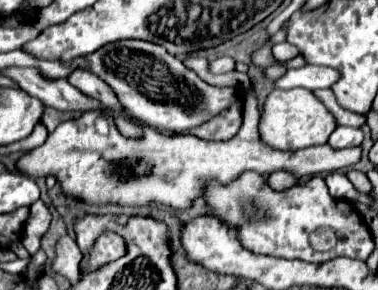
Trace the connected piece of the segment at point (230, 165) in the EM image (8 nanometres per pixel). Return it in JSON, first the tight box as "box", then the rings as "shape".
{"box":[18,90,360,210],"shape":[[[248,90],[246,104],[248,110],[244,112],[240,132],[226,142],[206,142],[192,136],[164,136],[154,128],[144,130],[144,140],[128,140],[120,136],[116,128],[110,128],[108,136],[102,136],[94,132],[94,112],[86,112],[78,120],[62,122],[52,134],[48,134],[42,146],[24,154],[18,160],[18,170],[30,176],[52,174],[62,184],[66,194],[80,196],[88,204],[116,202],[142,206],[156,202],[182,210],[188,208],[194,198],[202,196],[202,186],[210,178],[226,184],[246,170],[254,170],[262,176],[276,170],[288,170],[300,178],[306,174],[330,174],[334,170],[354,166],[360,160],[360,146],[334,150],[328,144],[322,144],[294,152],[274,150],[260,138],[260,110],[254,90]]]}

